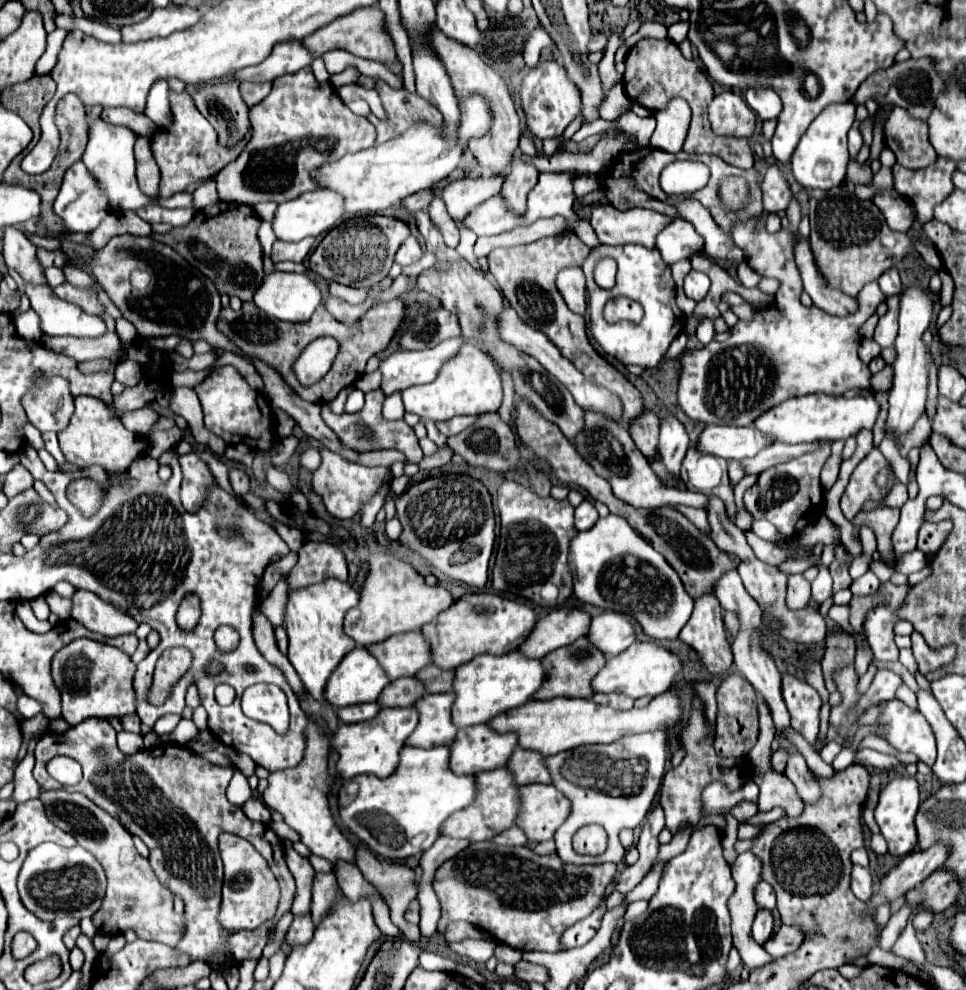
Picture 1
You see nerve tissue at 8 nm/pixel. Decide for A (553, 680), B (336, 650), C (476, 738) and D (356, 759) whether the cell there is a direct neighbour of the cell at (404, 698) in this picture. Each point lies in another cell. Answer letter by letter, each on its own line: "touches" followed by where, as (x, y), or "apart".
A: apart
B: apart
C: apart
D: touches (397, 706)

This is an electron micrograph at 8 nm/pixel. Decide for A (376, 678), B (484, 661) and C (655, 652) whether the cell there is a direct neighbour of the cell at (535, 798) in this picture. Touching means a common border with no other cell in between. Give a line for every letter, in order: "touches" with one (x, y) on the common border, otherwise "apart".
A: apart
B: apart
C: apart

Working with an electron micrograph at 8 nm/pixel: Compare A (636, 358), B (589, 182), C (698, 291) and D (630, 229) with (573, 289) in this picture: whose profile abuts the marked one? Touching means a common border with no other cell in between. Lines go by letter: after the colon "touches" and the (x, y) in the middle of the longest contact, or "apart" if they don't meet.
A: touches (585, 290)
B: apart
C: apart
D: apart

